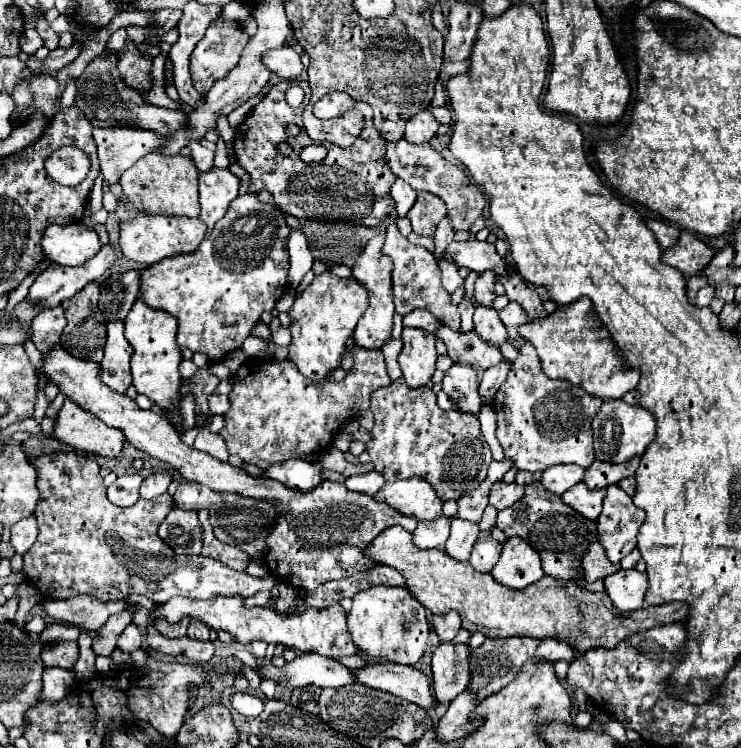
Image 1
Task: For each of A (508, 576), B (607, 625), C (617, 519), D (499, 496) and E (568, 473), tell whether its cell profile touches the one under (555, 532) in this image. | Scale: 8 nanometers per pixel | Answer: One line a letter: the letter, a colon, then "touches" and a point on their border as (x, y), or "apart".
A: touches (532, 548)
B: touches (561, 580)
C: touches (596, 531)
D: touches (516, 501)
E: touches (547, 490)

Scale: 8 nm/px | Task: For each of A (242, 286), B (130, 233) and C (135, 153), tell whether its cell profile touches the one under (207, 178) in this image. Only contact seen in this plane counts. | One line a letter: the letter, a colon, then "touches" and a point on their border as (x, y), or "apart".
A: touches (222, 215)
B: touches (204, 224)
C: apart

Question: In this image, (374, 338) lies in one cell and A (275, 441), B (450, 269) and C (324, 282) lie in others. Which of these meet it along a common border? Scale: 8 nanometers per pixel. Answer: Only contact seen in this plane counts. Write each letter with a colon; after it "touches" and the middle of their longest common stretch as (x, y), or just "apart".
A: touches (366, 347)
B: apart
C: touches (367, 299)

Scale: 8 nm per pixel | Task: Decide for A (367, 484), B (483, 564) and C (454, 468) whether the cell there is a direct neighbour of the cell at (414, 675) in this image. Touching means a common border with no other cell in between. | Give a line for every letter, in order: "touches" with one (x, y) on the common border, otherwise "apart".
A: apart
B: apart
C: apart

